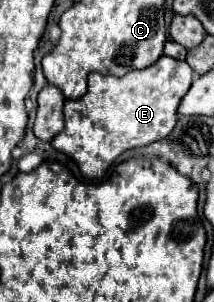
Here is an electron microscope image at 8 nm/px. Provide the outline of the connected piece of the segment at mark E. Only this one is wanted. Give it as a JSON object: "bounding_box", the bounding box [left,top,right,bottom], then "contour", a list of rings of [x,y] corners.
{"bounding_box":[50,55,194,179],"contour":[[[162,55],[158,63],[142,71],[130,71],[124,77],[100,73],[88,75],[88,91],[76,101],[64,105],[64,129],[50,145],[76,161],[80,173],[88,179],[102,179],[112,161],[122,151],[150,145],[172,133],[180,99],[192,85],[194,71],[186,61]]]}

